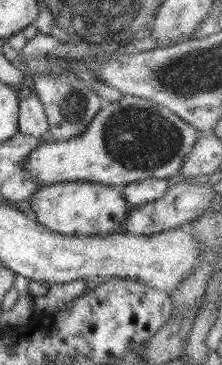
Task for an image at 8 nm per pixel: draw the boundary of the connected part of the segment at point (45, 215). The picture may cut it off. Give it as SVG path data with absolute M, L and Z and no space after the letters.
M87 181L42 186L32 195L29 203L37 221L50 230L68 235L87 236L105 236L120 231L126 221L129 206L120 188Z

